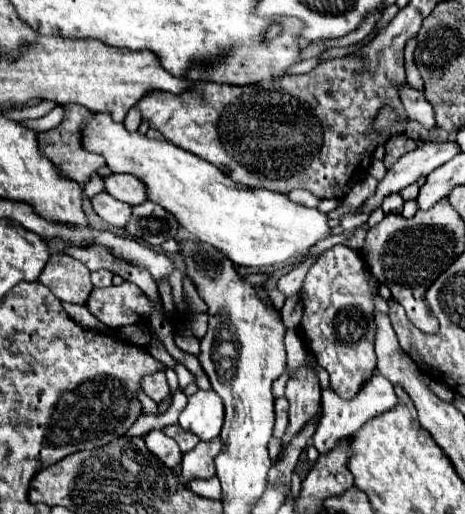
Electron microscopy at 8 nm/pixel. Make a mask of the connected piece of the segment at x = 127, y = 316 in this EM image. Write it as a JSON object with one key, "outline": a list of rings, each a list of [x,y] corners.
{"outline":[[[124,281],[118,287],[112,285],[106,289],[94,289],[86,305],[94,317],[112,329],[132,323],[144,325],[152,309],[150,299],[130,281]]]}

